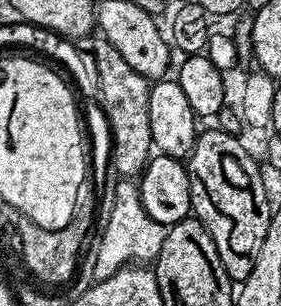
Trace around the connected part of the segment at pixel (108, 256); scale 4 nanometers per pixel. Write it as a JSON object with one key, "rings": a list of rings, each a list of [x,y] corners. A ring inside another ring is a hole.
{"rings":[[[122,179],[115,189],[112,215],[109,216],[108,223],[101,228],[101,244],[98,245],[97,259],[94,264],[95,280],[108,279],[125,265],[154,261],[154,258],[160,254],[166,235],[167,227],[153,220],[145,212],[139,198],[138,187],[130,179]]]}

